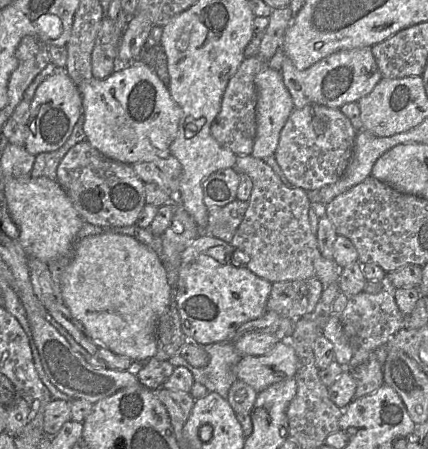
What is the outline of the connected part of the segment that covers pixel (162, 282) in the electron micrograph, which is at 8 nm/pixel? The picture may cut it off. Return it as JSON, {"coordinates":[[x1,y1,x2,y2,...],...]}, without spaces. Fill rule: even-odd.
{"coordinates":[[112,232,77,240,62,273,61,294,64,304,88,335,113,353,146,362,158,352,157,328,161,317,170,311,171,286,159,255,149,245,135,237]]}

